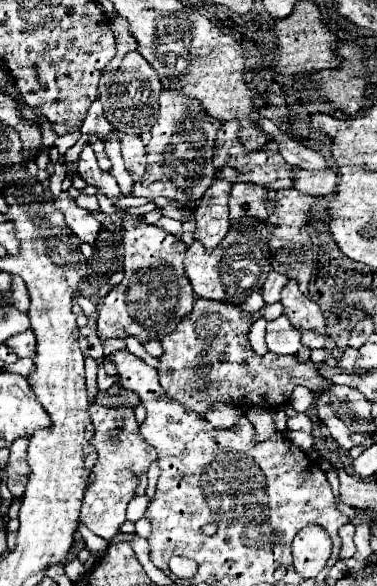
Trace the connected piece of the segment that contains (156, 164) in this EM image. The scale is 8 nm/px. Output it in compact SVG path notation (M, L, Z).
M162 90L160 94L160 116L152 128L152 140L146 148L148 172L142 182L134 184L136 196L164 196L178 202L196 202L214 184L214 136L220 130L218 120L210 120L196 100L178 96L178 92Z

